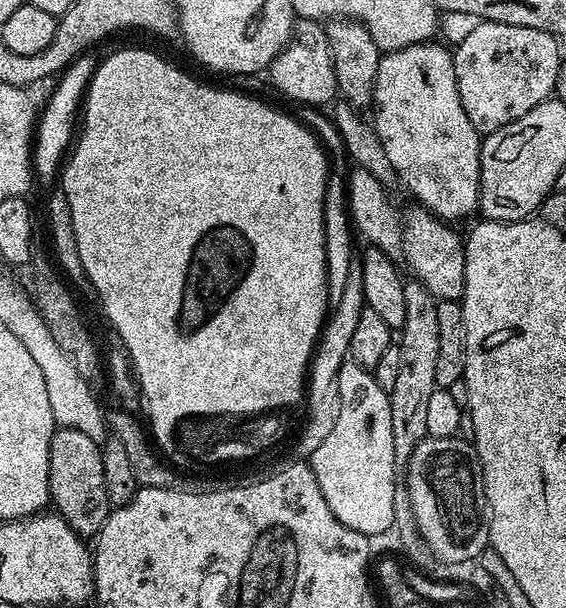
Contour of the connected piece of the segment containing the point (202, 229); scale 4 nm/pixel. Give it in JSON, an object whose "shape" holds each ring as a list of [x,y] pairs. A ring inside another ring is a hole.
{"shape":[[[126,47],[123,51],[114,51],[107,59],[103,58],[95,69],[90,85],[86,88],[84,96],[84,114],[80,119],[80,130],[76,135],[76,142],[65,160],[60,171],[60,190],[68,201],[68,209],[72,217],[72,233],[76,237],[76,249],[80,253],[80,265],[84,265],[87,284],[98,294],[102,307],[106,310],[106,319],[114,326],[117,338],[130,358],[130,366],[138,380],[139,389],[142,391],[144,415],[150,418],[148,431],[153,442],[159,448],[165,443],[170,443],[170,423],[178,419],[178,415],[186,415],[186,411],[258,411],[258,407],[279,407],[286,409],[294,402],[301,400],[304,388],[308,382],[308,368],[312,362],[314,348],[319,334],[324,326],[324,320],[328,315],[328,298],[326,285],[326,261],[325,261],[325,229],[324,229],[324,197],[326,189],[326,155],[318,144],[318,139],[302,123],[297,123],[290,115],[253,99],[250,95],[241,95],[238,91],[221,91],[218,87],[209,87],[206,83],[197,83],[190,75],[185,75],[178,67],[173,67],[166,59],[161,59],[154,51],[145,51],[142,47]],[[281,195],[314,195],[314,203],[302,199],[298,204],[286,204]]]}

